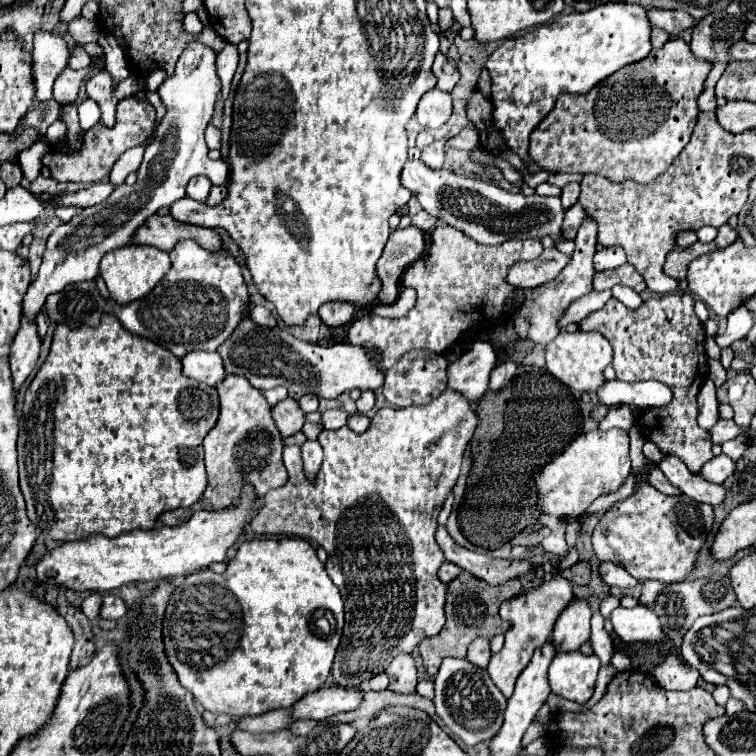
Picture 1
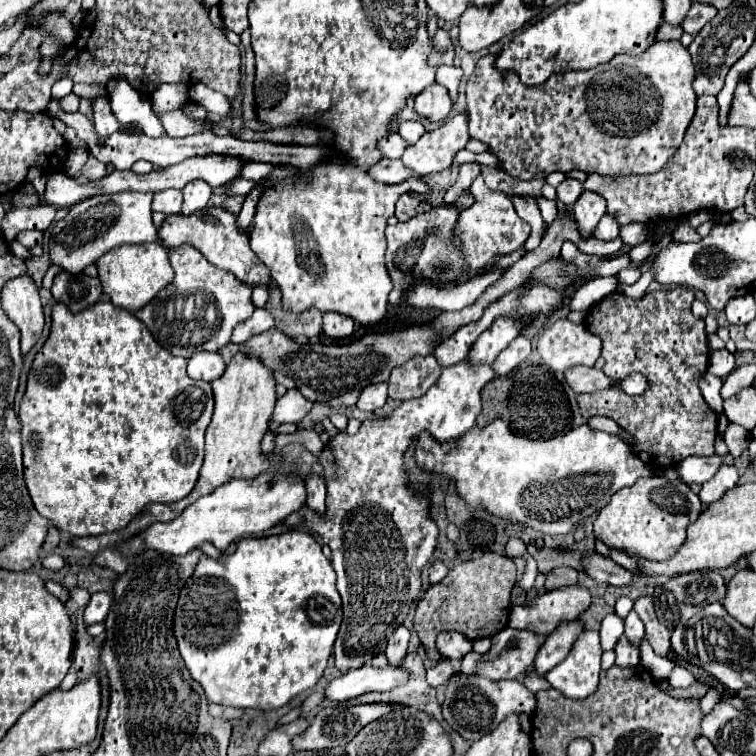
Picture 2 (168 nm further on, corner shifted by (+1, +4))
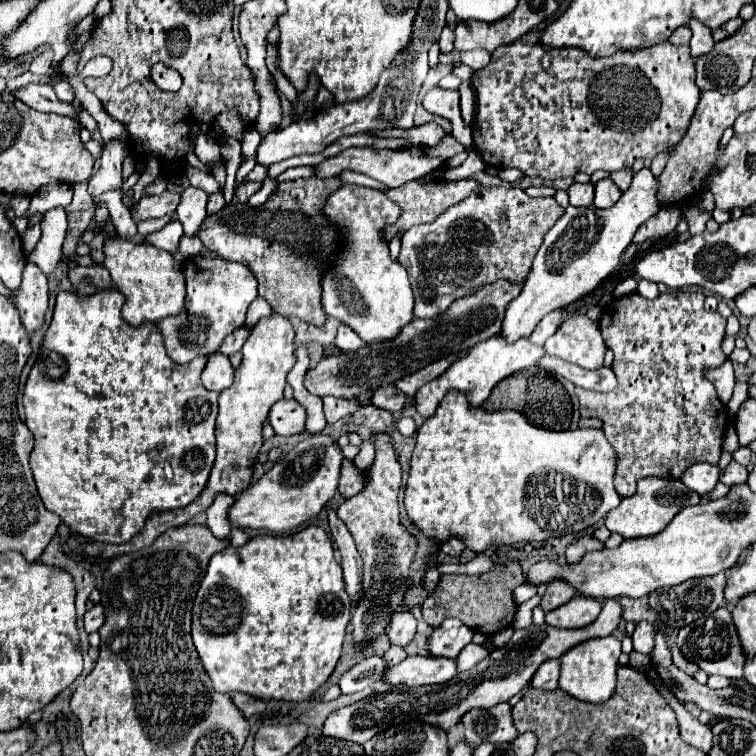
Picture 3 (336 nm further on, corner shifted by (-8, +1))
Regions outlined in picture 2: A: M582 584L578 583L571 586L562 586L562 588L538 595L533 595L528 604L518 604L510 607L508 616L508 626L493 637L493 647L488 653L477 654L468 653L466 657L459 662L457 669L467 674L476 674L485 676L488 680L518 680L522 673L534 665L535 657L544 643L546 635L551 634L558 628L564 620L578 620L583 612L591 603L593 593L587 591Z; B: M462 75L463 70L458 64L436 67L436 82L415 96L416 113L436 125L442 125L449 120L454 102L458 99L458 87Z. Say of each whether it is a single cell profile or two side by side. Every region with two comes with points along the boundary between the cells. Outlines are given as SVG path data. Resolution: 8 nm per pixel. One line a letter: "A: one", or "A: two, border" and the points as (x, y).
A: two, border (507, 626), (529, 629), (535, 633), (542, 633), (545, 636)
B: two, border (435, 82), (442, 84), (454, 101)

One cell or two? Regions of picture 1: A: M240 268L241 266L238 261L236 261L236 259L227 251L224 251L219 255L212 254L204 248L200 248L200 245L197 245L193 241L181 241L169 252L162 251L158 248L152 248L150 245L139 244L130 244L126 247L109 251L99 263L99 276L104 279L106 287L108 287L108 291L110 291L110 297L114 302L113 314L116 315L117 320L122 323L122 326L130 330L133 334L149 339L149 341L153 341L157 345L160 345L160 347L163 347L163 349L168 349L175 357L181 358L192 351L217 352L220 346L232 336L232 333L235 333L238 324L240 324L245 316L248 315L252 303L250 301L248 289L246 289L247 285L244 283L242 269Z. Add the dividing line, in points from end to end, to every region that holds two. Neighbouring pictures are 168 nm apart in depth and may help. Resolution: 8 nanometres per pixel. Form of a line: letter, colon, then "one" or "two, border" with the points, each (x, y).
A: two, border (169, 252), (170, 267), (155, 286), (144, 296), (136, 300), (126, 304), (114, 303)

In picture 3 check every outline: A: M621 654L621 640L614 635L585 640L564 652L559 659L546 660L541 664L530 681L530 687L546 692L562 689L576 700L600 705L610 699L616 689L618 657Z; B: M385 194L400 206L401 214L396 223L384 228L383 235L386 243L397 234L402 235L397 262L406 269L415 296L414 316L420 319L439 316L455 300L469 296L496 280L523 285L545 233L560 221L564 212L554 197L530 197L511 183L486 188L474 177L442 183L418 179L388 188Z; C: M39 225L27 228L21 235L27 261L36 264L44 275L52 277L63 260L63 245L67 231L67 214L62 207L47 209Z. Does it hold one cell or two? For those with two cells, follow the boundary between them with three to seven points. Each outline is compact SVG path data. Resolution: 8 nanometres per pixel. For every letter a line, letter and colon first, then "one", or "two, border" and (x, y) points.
A: two, border (559, 659), (558, 674), (559, 688)
B: two, border (480, 186), (476, 187), (458, 203), (445, 208), (433, 220), (411, 225), (403, 235)
C: two, border (39, 224), (41, 229), (40, 236), (28, 257)

